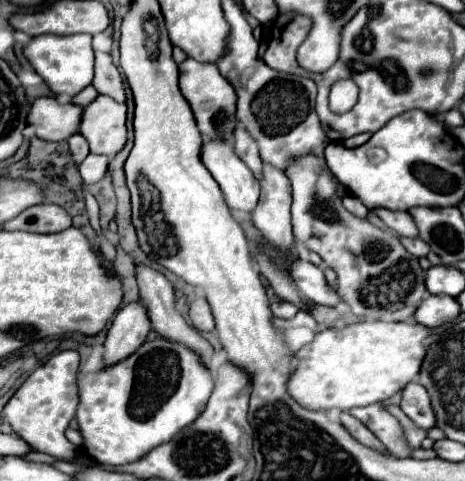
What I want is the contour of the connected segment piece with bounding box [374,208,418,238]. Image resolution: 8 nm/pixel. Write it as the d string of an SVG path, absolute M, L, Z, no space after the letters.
M376 208L374 214L376 214L388 228L392 228L396 234L408 236L408 238L416 238L416 236L418 236L416 224L414 224L414 220L412 220L412 216L410 216L408 212L388 210L388 208Z

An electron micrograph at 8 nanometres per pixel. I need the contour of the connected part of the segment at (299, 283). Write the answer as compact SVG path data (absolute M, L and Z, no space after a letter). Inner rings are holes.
M296 258L290 262L288 272L290 272L296 288L300 288L300 294L306 300L310 300L312 304L324 304L324 306L338 304L338 300L340 300L338 294L326 286L324 274L318 266Z

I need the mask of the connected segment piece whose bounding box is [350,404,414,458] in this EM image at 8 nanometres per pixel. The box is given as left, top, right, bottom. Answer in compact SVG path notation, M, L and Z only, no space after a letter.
M384 404L352 408L350 414L356 416L358 420L362 420L378 436L378 440L386 446L386 450L392 452L394 456L406 458L412 454L414 448L408 446L400 422L396 422L396 418L392 414L388 414L388 410L384 410Z

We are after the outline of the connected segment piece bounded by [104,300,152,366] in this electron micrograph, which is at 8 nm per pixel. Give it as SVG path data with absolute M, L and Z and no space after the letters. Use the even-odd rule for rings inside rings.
M136 300L122 306L106 336L106 366L112 366L136 352L136 348L146 340L150 328L144 304Z

